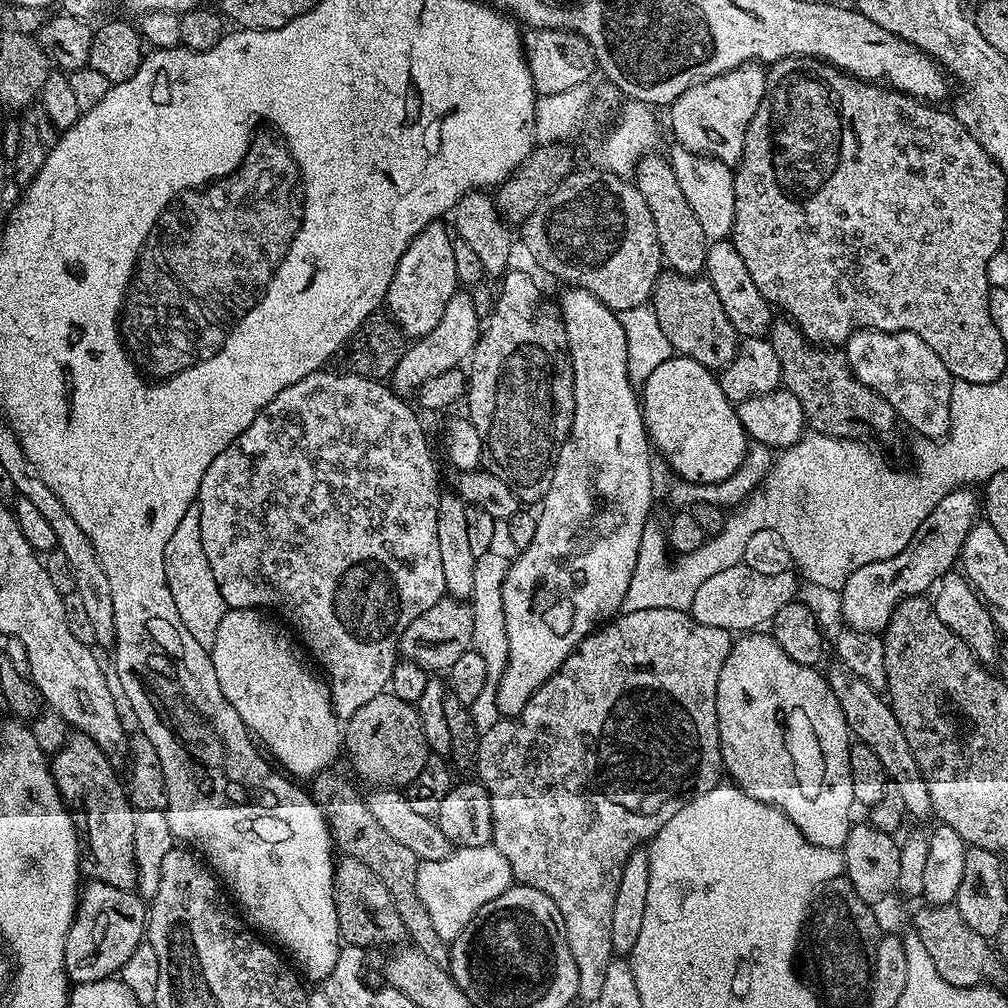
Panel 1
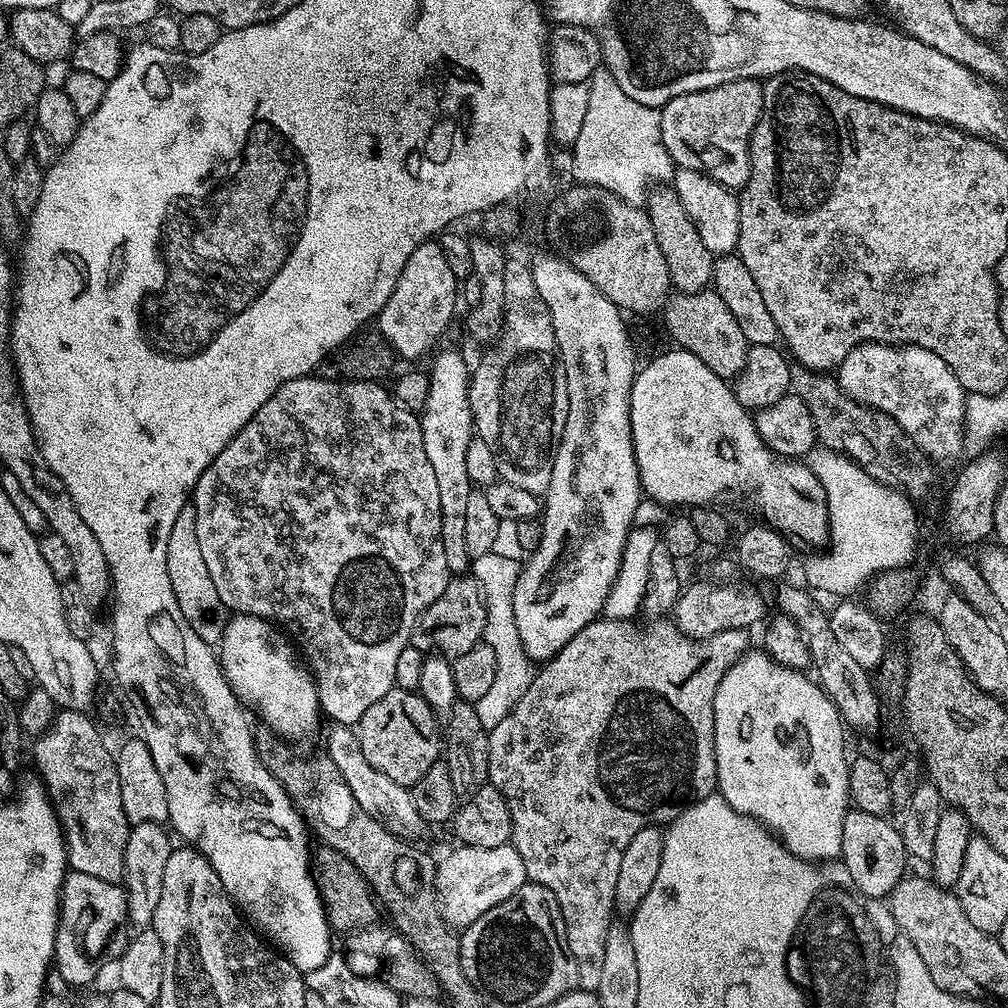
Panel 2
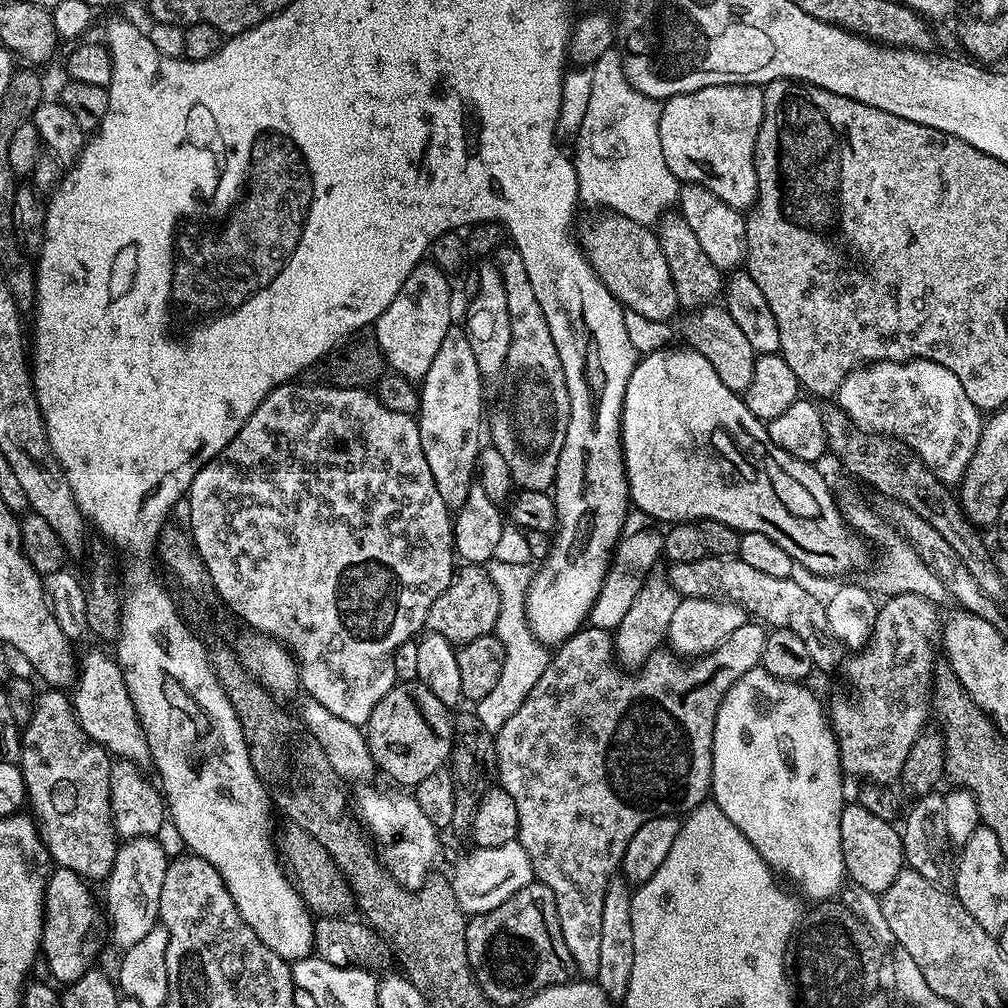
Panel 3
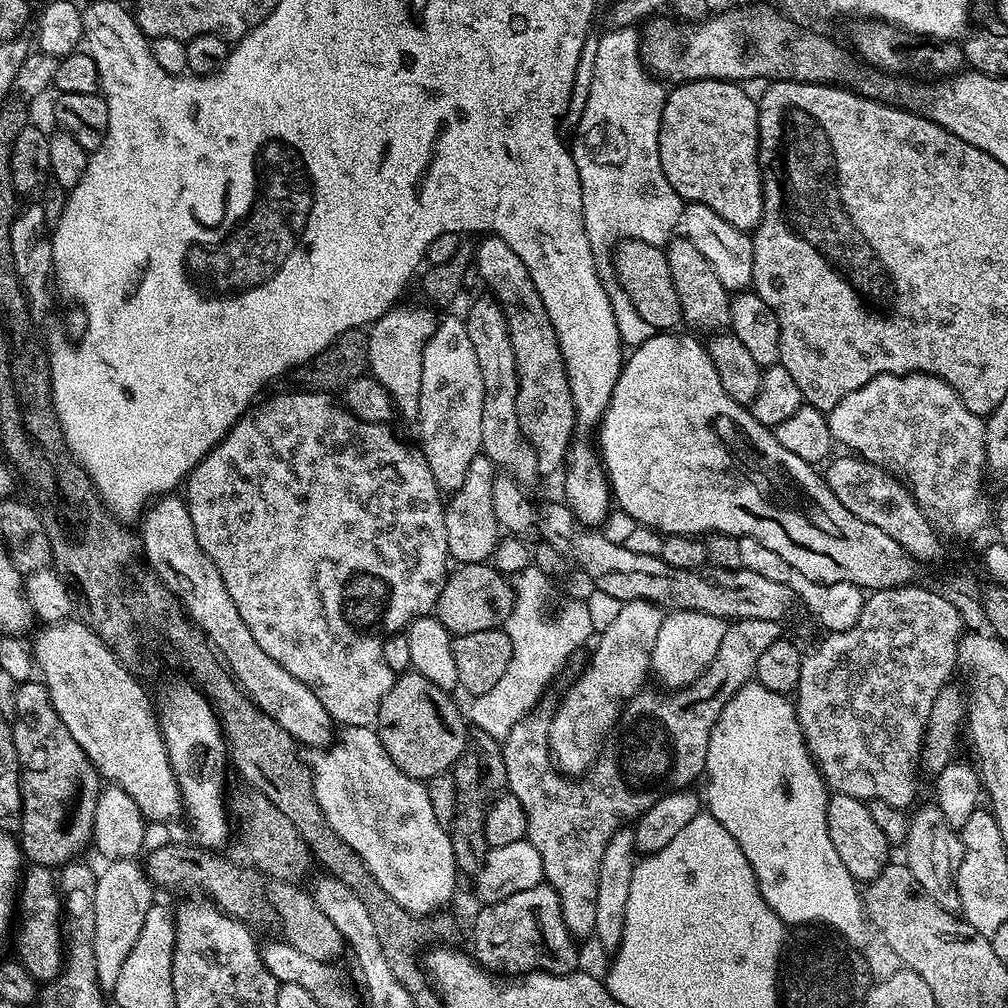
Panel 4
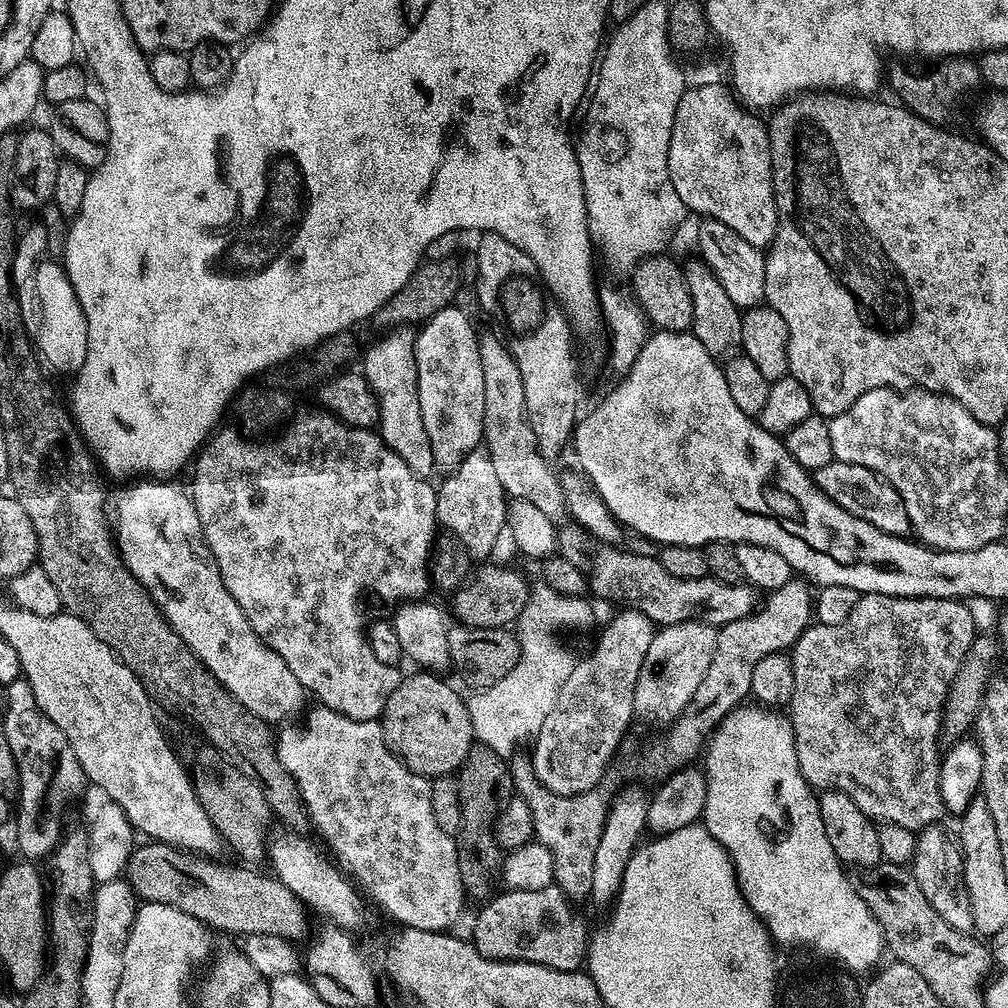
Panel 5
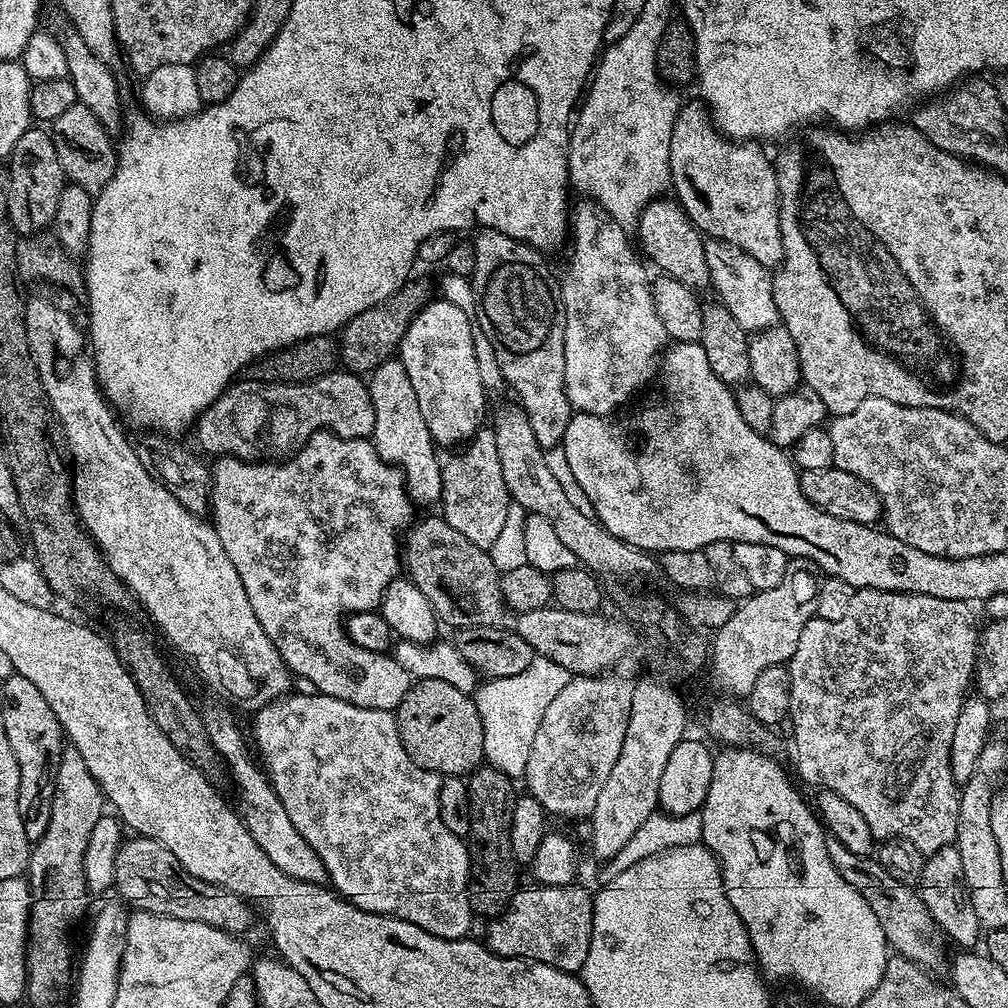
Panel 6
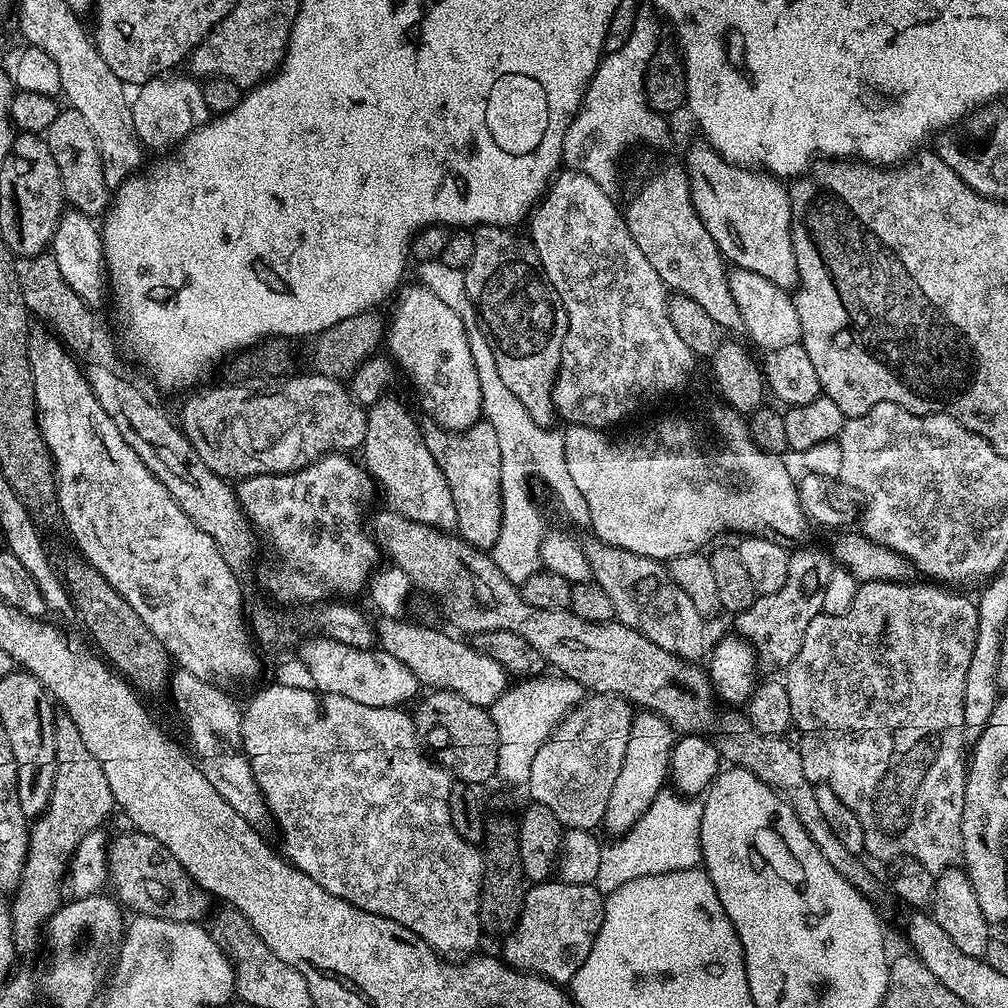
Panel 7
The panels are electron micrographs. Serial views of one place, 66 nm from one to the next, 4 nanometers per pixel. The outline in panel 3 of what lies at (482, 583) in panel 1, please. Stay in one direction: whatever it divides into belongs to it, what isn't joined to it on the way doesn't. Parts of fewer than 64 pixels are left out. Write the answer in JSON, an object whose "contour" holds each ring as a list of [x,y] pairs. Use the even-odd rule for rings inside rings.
{"contour":[[[496,558],[487,565],[486,571],[490,582],[498,590],[498,622],[496,623],[494,634],[498,642],[506,650],[506,666],[502,666],[502,678],[494,685],[494,690],[486,694],[486,698],[475,701],[474,711],[478,722],[486,726],[486,730],[495,734],[510,719],[510,714],[526,702],[526,694],[534,690],[534,682],[542,678],[542,670],[546,670],[550,659],[549,645],[543,644],[534,638],[534,634],[528,625],[526,618],[526,594],[532,581],[533,565],[519,564],[516,560],[500,560]]]}

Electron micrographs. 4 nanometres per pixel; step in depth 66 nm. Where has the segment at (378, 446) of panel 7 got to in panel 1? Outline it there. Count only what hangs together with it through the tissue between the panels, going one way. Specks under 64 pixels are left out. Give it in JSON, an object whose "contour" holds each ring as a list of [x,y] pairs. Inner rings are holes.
{"contour":[[[444,222],[428,224],[408,243],[394,270],[394,278],[388,287],[386,308],[396,325],[404,331],[405,337],[419,338],[434,330],[446,312],[446,302],[450,302],[458,290],[453,239],[449,225],[447,228]]]}

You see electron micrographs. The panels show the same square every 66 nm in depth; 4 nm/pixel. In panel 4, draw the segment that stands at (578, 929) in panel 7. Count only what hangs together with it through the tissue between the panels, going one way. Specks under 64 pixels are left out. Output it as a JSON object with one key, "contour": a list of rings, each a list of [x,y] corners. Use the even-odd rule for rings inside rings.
{"contour":[[[541,882],[530,890],[518,890],[510,898],[484,904],[472,928],[471,955],[481,968],[493,974],[509,972],[516,978],[530,972],[549,972],[565,976],[577,971],[576,944],[562,918],[562,906],[554,889]]]}

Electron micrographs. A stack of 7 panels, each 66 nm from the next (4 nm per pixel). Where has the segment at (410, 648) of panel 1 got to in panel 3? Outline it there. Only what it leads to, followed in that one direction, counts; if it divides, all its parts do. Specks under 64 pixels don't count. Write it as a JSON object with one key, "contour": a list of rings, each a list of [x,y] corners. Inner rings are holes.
{"contour":[[[464,564],[453,571],[450,586],[434,598],[434,606],[428,611],[427,631],[442,634],[442,638],[457,646],[482,638],[495,629],[499,605],[498,590],[487,571],[479,564]]]}

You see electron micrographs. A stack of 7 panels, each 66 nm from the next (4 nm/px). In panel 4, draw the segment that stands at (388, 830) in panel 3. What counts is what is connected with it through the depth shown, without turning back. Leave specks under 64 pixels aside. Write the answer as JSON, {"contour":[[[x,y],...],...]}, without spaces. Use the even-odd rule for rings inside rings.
{"contour":[[[375,727],[344,728],[342,734],[344,734],[344,744],[336,742],[331,745],[330,750],[312,750],[309,751],[312,753],[306,756],[306,763],[312,770],[312,789],[330,830],[334,830],[334,834],[338,834],[338,838],[342,838],[342,842],[346,842],[346,846],[350,846],[350,850],[354,850],[354,854],[358,854],[358,858],[362,858],[362,862],[370,870],[370,874],[376,879],[378,886],[382,886],[382,890],[386,890],[386,894],[390,894],[390,898],[394,898],[394,902],[398,902],[398,906],[402,906],[402,910],[406,910],[411,916],[417,918],[427,918],[447,909],[444,907],[451,902],[452,895],[456,892],[458,869],[454,862],[454,850],[452,849],[452,838],[449,829],[440,824],[438,818],[434,818],[434,809],[430,807],[430,794],[428,793],[427,783],[408,776],[402,770],[398,770],[398,766],[394,766],[394,762],[382,746],[380,735],[377,734]]]}

